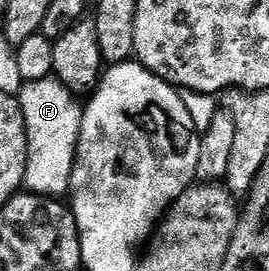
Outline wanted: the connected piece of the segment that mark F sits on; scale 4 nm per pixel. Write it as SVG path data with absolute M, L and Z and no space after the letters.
M46 77L40 81L25 81L22 85L21 91L18 93L19 100L21 102L21 110L24 114L25 118L25 126L26 126L26 133L29 134L29 152L26 155L26 170L25 170L25 178L23 180L23 185L25 189L30 192L34 192L39 196L53 196L55 198L63 197L69 193L70 182L71 182L71 174L72 170L74 169L74 162L77 156L78 150L78 142L79 142L79 132L82 129L82 113L83 107L81 103L78 104L75 100L75 95L73 92L70 91L69 88L66 87L60 80L56 78Z

